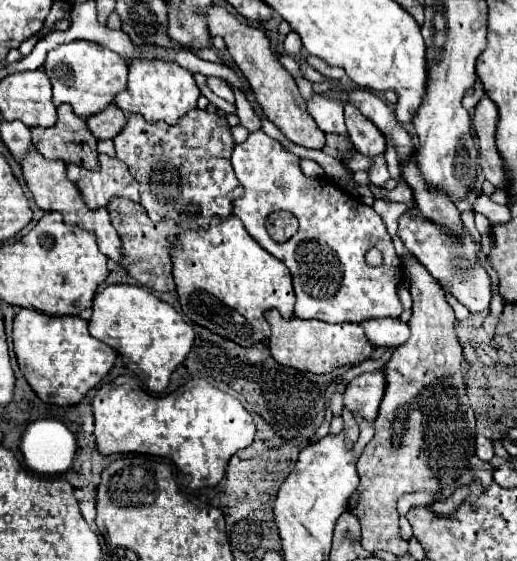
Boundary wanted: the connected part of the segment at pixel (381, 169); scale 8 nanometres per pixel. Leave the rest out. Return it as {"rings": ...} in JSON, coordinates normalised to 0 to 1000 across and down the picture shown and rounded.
{"rings":[[[725,278],[721,282],[721,296],[714,303],[714,321],[729,332],[729,335],[745,335],[749,321],[752,321],[752,307],[749,307],[749,292],[741,278]]]}

